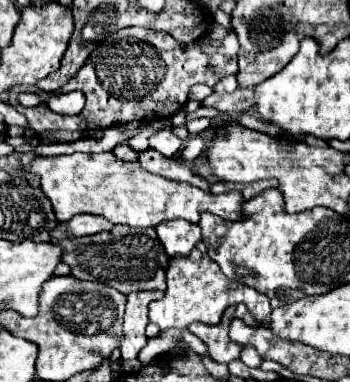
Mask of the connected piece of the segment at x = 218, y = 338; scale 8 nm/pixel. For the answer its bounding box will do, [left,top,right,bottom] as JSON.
[189,307,243,363]

